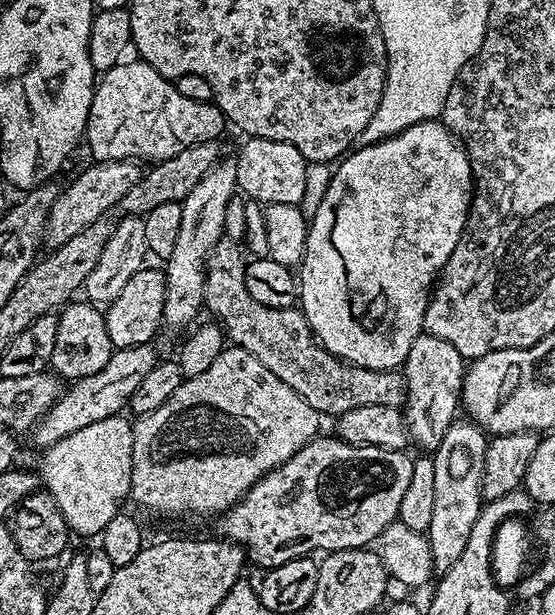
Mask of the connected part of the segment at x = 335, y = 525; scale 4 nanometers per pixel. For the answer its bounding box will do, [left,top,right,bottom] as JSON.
[218,437,413,569]

